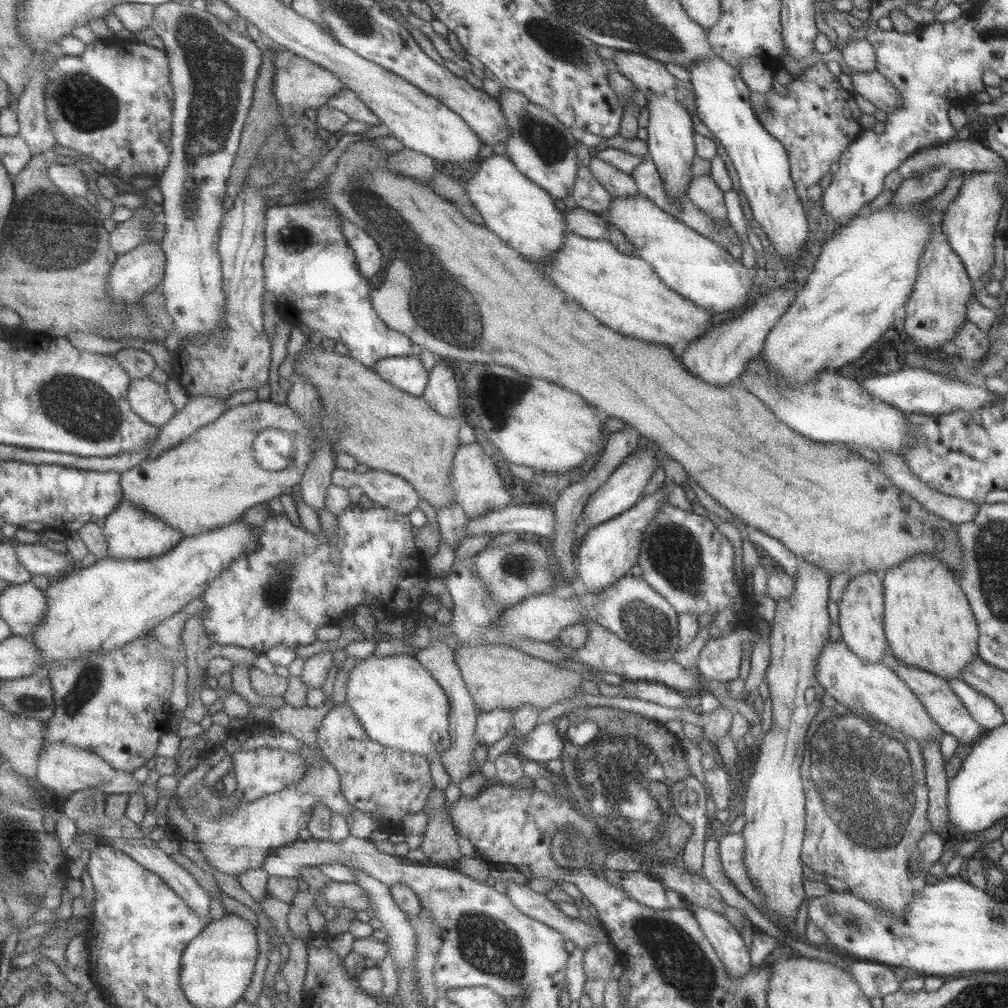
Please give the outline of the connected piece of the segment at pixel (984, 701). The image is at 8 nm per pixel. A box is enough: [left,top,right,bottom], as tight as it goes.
[947,678,1006,730]

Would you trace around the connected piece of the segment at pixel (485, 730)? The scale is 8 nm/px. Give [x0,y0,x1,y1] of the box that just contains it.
[478,709,516,744]

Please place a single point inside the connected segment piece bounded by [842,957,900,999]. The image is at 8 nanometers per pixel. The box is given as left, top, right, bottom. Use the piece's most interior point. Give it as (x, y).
(874, 979)

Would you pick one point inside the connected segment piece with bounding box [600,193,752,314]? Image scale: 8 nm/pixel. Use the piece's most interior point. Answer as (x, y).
(703, 272)

